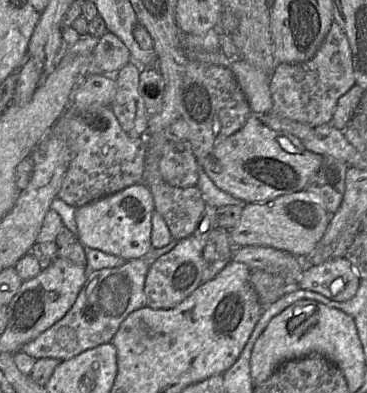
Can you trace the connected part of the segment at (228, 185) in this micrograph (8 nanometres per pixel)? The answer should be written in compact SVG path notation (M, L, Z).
M252 114L242 128L213 149L204 159L202 169L221 191L244 203L256 203L304 190L310 178L318 171L322 158L322 156L306 150L302 141L294 135L273 130L262 122L260 116Z

